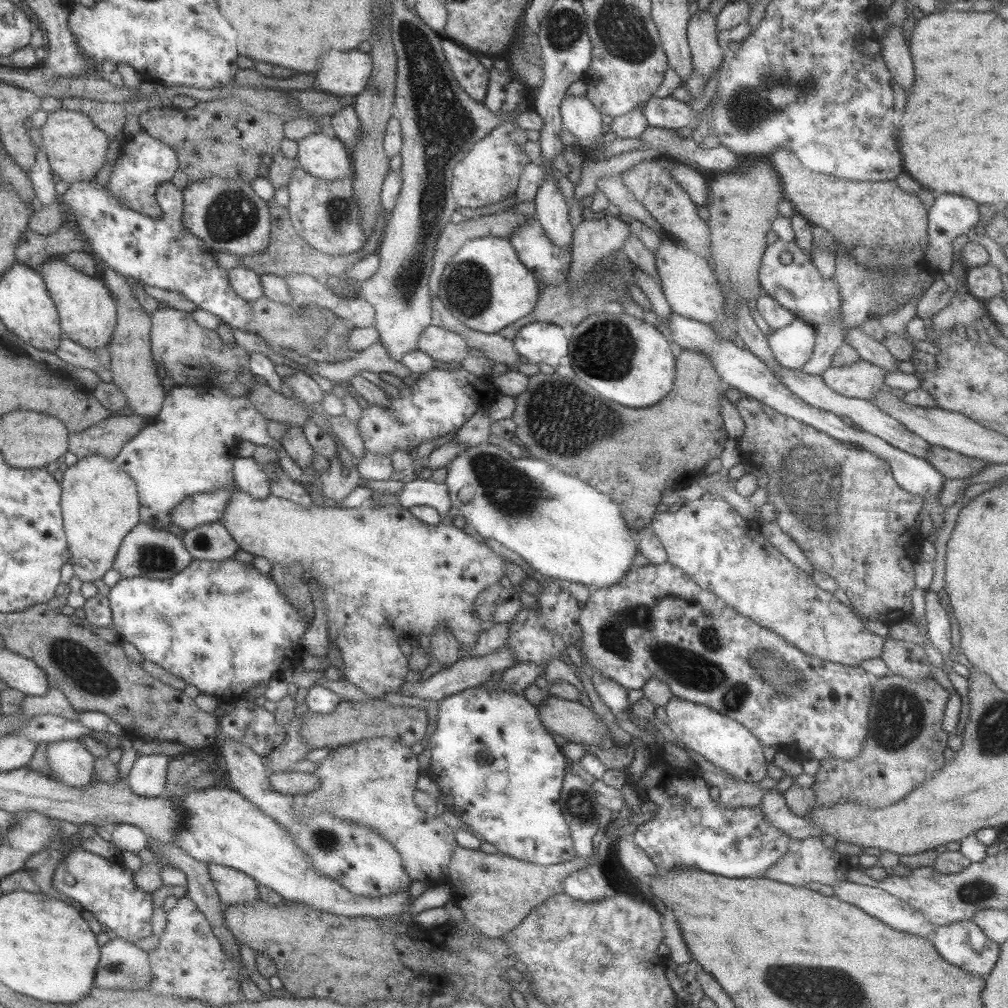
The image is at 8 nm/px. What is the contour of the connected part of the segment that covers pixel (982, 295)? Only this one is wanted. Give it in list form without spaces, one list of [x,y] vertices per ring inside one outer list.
[[[986,263],[984,266],[966,270],[965,275],[968,293],[973,297],[987,302],[1003,294],[1003,286],[999,279],[1000,273],[990,264]]]

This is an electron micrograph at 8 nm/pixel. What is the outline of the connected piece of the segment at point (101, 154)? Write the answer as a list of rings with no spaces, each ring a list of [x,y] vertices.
[[[61,107],[48,113],[38,129],[50,169],[58,174],[61,180],[70,183],[93,179],[97,170],[103,166],[107,144],[110,140],[89,120],[86,114]]]

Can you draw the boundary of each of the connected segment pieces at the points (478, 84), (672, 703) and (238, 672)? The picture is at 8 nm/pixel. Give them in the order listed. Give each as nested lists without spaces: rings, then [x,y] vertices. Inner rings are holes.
[[[442,36],[440,45],[459,86],[475,102],[481,103],[487,90],[489,71],[479,63],[476,53],[455,41]]]
[[[672,695],[662,706],[667,715],[667,726],[677,737],[678,745],[684,746],[717,768],[724,770],[736,781],[759,783],[766,776],[765,760],[761,744],[745,726],[735,720]]]
[[[233,556],[218,561],[193,559],[183,570],[165,580],[141,577],[123,578],[120,576],[115,585],[109,589],[107,597],[110,604],[112,626],[120,639],[135,646],[144,660],[161,666],[163,670],[181,678],[186,685],[195,686],[203,694],[212,694],[218,698],[221,696],[239,696],[241,692],[246,692],[255,684],[280,676],[284,669],[291,669],[294,665],[299,664],[301,657],[305,655],[299,645],[299,640],[305,634],[305,630],[309,628],[309,623],[289,601],[286,601],[284,594],[274,584],[274,580],[269,574],[261,574],[253,565],[239,562]]]

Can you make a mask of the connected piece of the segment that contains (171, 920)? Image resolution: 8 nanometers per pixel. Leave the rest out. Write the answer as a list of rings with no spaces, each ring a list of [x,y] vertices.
[[[182,891],[177,895],[175,905],[166,912],[166,927],[158,937],[157,947],[145,952],[152,974],[145,991],[151,996],[175,996],[183,1000],[193,998],[212,1007],[243,999],[238,978],[247,977],[244,966],[239,960],[228,959],[204,914]]]

